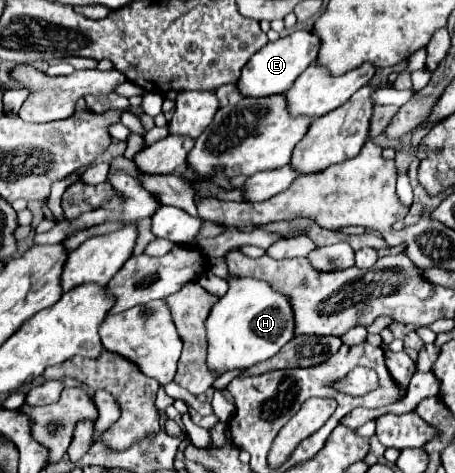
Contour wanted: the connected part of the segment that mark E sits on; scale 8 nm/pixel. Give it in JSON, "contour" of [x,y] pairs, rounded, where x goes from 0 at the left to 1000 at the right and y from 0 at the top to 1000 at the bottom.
{"contour":[[[648,66],[631,78],[618,78],[600,91],[587,91],[578,104],[569,104],[547,133],[534,142],[534,154],[525,163],[525,192],[538,205],[569,205],[569,201],[604,201],[631,192],[644,171],[697,125],[701,112],[701,82],[679,66]]]}

